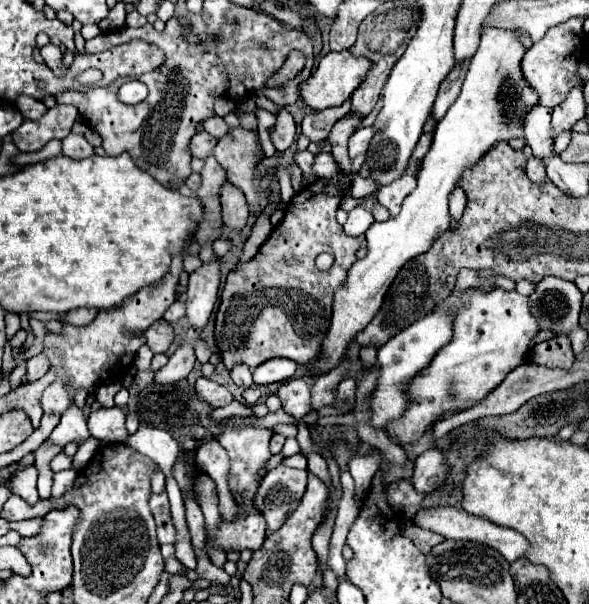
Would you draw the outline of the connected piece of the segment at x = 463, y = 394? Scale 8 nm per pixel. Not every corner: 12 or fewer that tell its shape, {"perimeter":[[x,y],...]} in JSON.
{"perimeter":[[471,292],[451,344],[411,380],[413,442],[475,406],[523,364],[537,332],[527,296]]}

